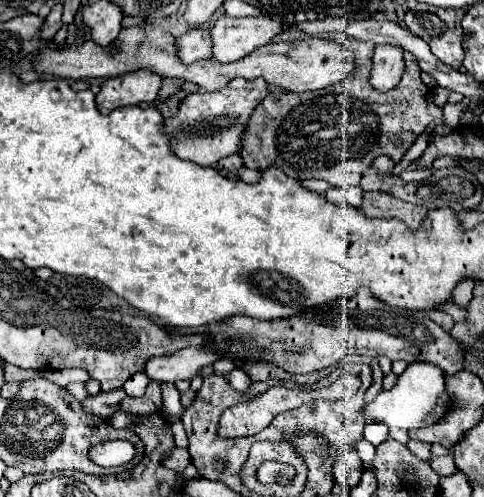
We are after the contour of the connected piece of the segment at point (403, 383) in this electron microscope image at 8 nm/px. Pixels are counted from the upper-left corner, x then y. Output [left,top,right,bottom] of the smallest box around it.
[362,363,450,431]

